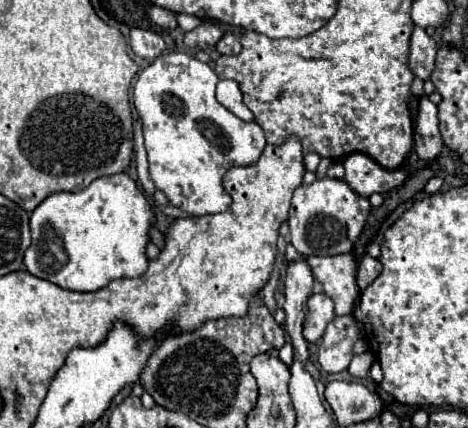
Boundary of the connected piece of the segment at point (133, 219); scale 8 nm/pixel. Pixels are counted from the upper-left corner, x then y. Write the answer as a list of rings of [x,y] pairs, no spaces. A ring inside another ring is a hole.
[[[127,173],[95,179],[87,189],[77,193],[53,193],[31,213],[31,237],[33,243],[25,251],[25,269],[45,281],[51,281],[69,291],[97,291],[109,281],[123,277],[139,277],[147,269],[145,247],[149,241],[149,225],[153,221],[153,209],[145,193],[129,179]]]

